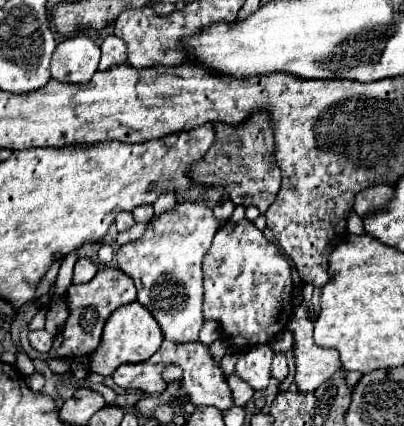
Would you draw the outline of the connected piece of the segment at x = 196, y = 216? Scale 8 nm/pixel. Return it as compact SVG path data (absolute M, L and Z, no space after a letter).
M177 196L171 212L153 220L145 234L119 248L117 264L137 286L137 302L149 308L163 330L165 340L195 342L203 326L203 256L207 254L221 222L203 202L189 202Z

